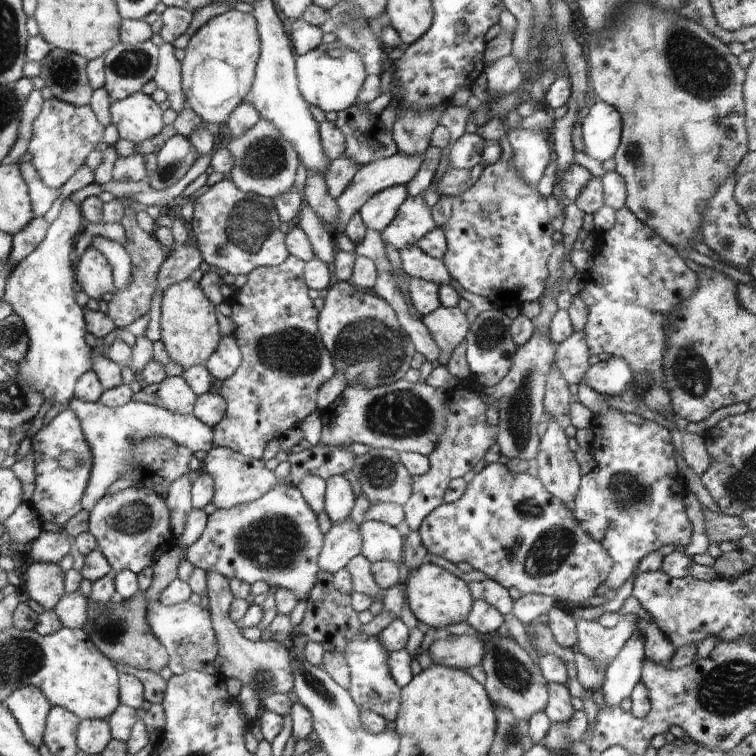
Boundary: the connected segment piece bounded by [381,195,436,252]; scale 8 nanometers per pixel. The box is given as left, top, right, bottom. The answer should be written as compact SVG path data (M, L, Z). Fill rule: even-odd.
M409 195L394 222L381 235L385 244L400 252L402 248L414 246L420 239L426 238L435 227L434 213L424 196Z

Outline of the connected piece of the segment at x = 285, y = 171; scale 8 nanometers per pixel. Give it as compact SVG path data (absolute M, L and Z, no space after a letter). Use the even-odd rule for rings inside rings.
M262 118L240 138L231 138L227 149L234 158L232 181L244 192L253 192L274 199L284 195L294 185L299 163L298 154L292 148L292 144L286 138L282 138L282 134L270 120Z

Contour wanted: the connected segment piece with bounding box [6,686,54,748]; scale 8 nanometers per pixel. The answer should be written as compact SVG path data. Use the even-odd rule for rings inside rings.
M28 686L16 690L12 696L9 696L6 704L19 720L28 742L40 748L44 744L47 716L54 706L48 697L44 696L40 688Z

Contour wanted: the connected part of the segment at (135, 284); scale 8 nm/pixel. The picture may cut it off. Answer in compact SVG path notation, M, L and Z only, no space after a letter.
M120 198L120 202L124 204L124 218L122 218L121 225L126 231L126 238L128 238L128 244L126 244L125 249L132 260L132 282L130 282L128 288L116 289L116 292L113 292L112 300L107 302L108 312L106 314L116 324L118 329L125 328L136 322L136 318L144 316L150 310L150 296L156 290L156 276L159 276L158 270L163 266L164 260L167 260L167 258L164 258L164 250L156 242L155 236L144 232L138 226L138 222L136 222L136 214L138 213L136 206L139 203L136 200L130 200L130 198Z

